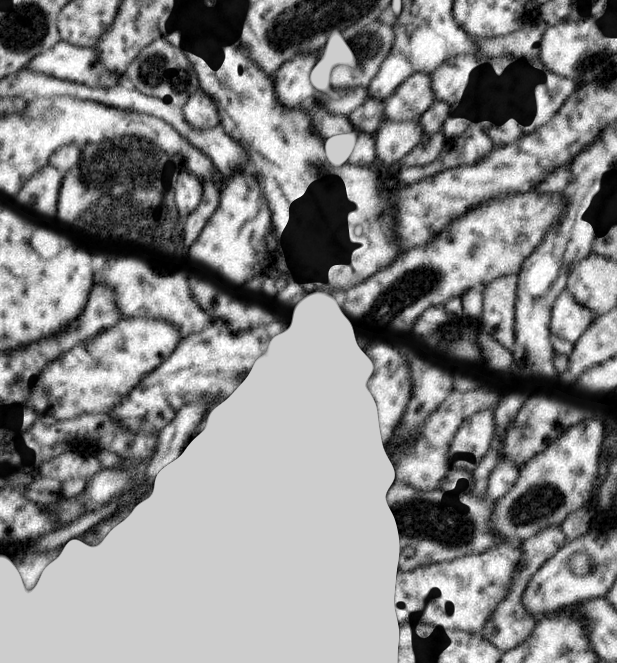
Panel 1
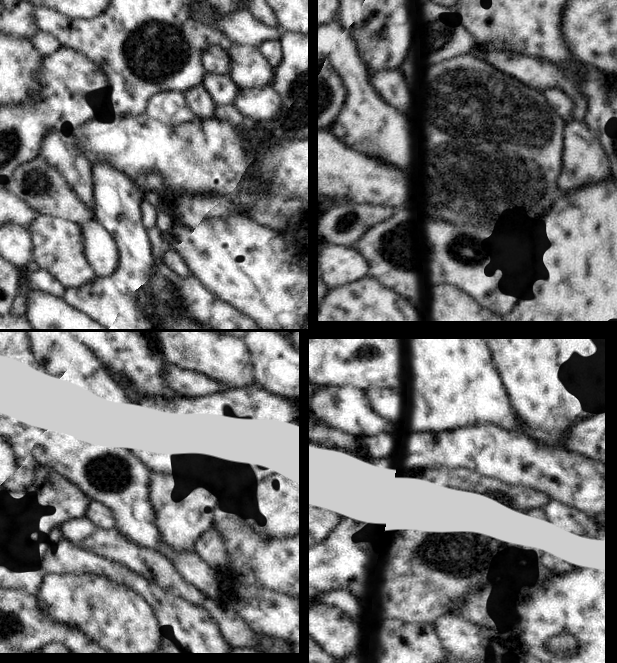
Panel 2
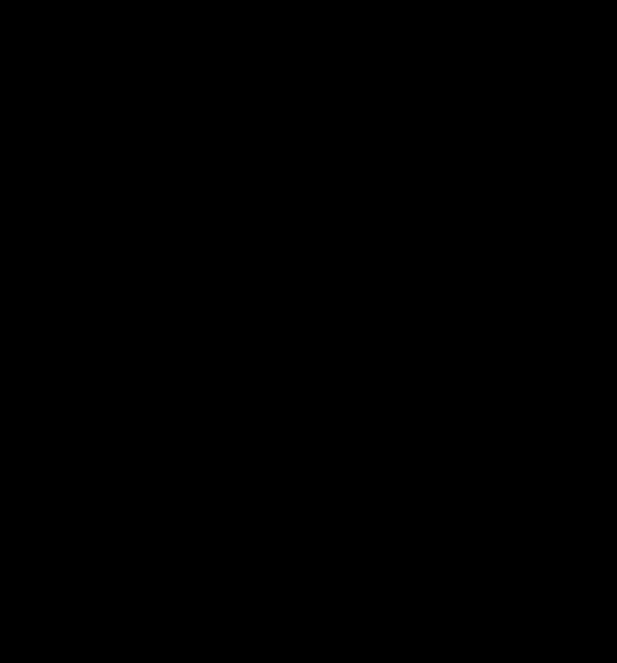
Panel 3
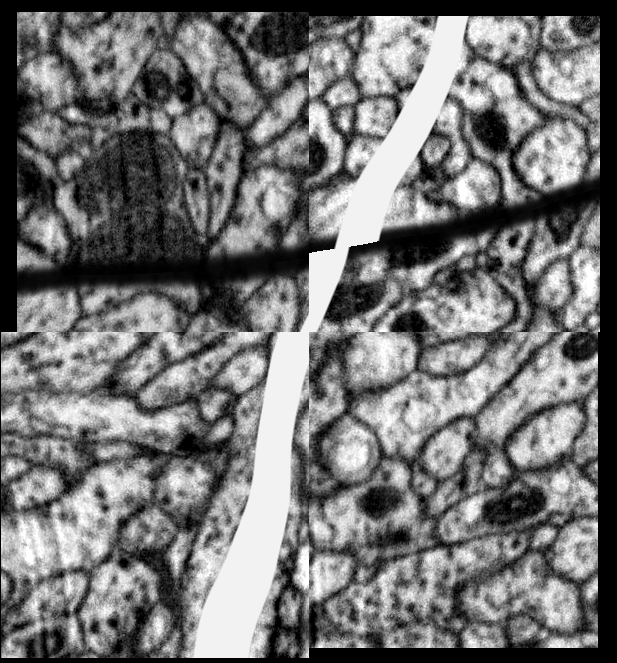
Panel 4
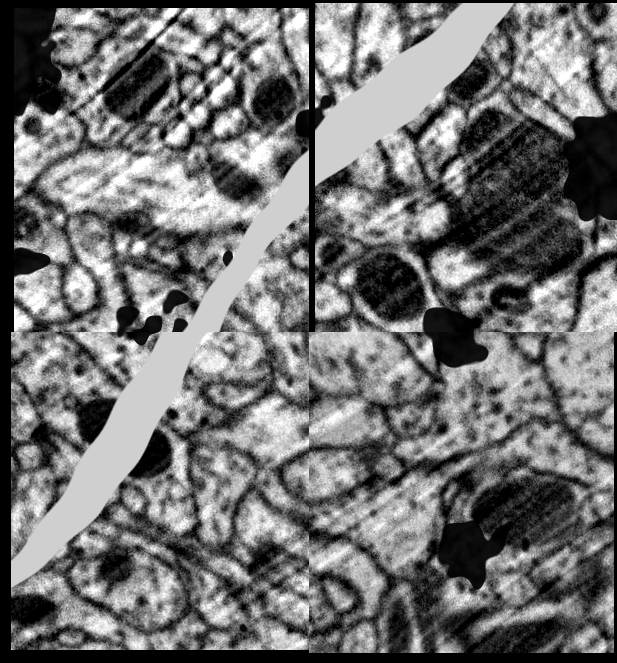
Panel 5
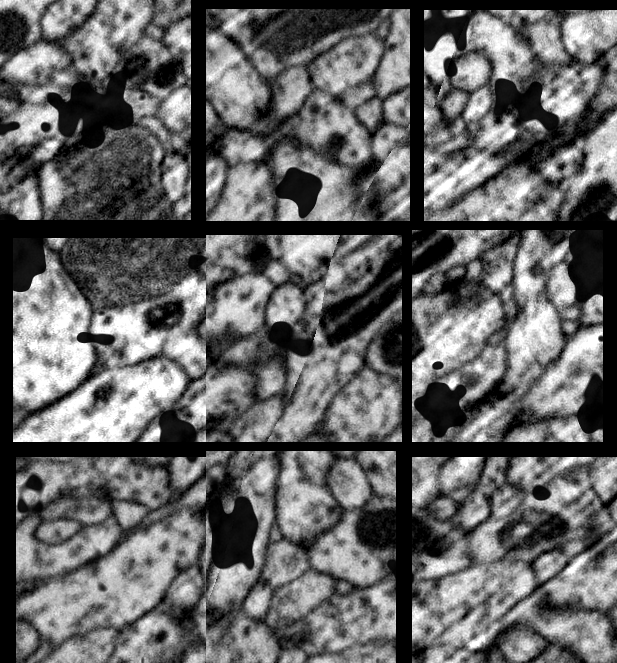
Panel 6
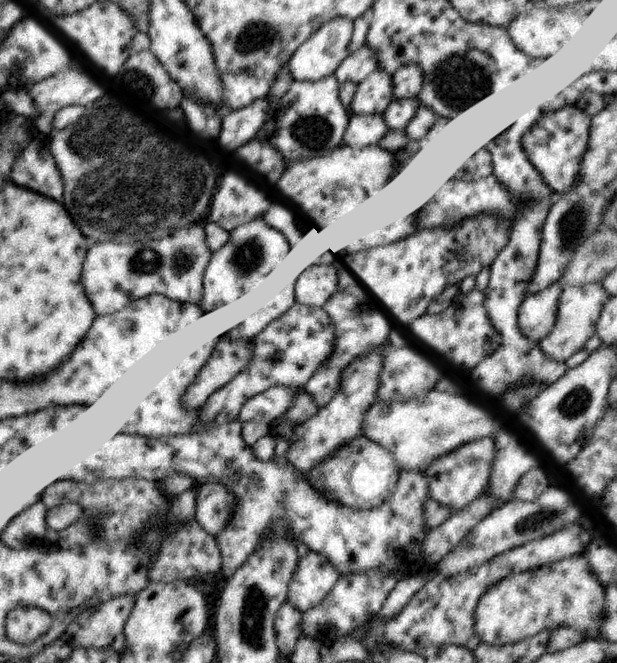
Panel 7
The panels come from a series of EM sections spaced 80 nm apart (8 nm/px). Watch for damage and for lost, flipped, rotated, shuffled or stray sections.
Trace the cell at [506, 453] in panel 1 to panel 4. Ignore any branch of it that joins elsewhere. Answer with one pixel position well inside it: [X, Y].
[546, 438]

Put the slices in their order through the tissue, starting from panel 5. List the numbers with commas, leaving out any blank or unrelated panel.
5, 2, 7, 4, 6, 1

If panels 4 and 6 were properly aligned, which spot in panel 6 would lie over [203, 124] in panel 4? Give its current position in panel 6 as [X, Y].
[184, 106]

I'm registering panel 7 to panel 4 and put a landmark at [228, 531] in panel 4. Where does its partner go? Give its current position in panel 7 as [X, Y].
[270, 558]

